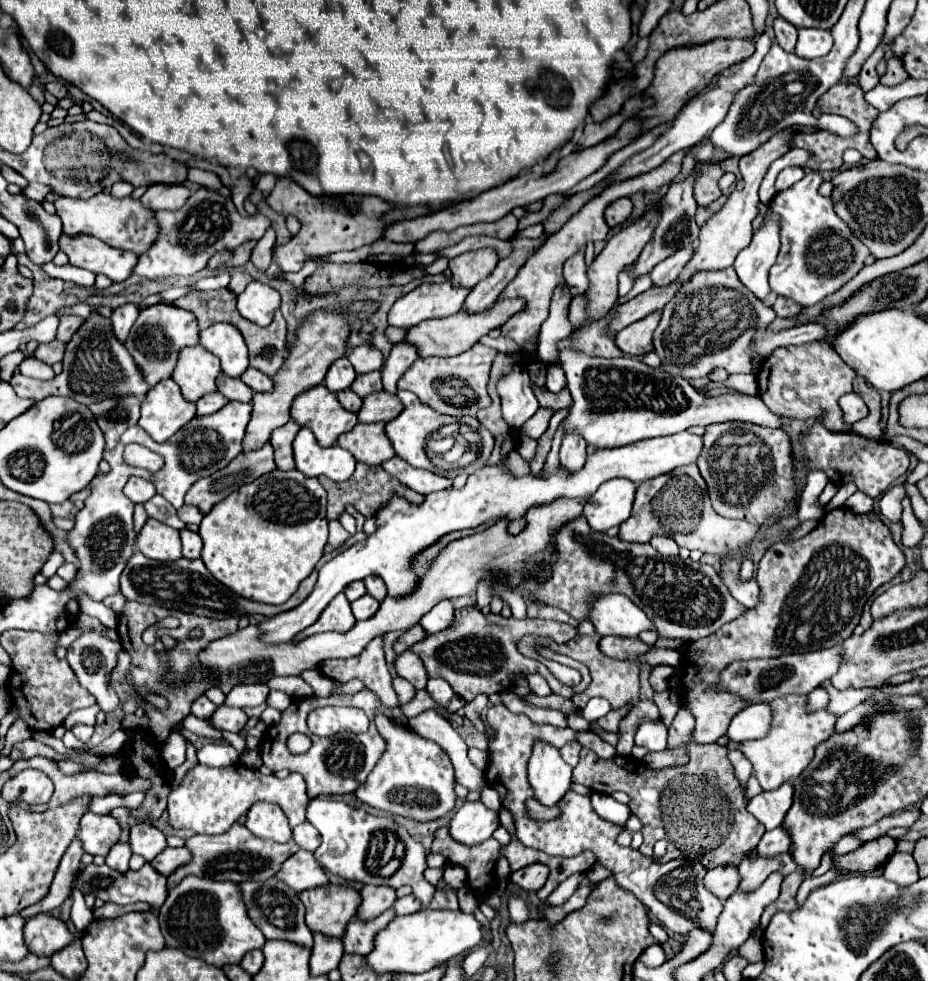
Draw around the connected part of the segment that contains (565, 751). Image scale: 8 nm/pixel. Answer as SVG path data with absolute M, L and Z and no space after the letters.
M572 740L572 742L568 742L566 746L560 748L560 754L562 754L562 758L574 768L574 766L578 764L578 754L580 754L580 750L582 750L582 746L580 746L577 741Z

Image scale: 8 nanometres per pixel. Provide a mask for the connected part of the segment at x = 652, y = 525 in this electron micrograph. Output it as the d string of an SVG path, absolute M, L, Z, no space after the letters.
M680 466L670 474L642 482L636 492L634 510L626 522L620 526L620 538L628 542L650 542L652 536L670 536L678 546L688 550L702 550L710 554L732 554L742 544L748 546L756 536L758 526L744 520L722 518L714 512L706 484L696 466Z

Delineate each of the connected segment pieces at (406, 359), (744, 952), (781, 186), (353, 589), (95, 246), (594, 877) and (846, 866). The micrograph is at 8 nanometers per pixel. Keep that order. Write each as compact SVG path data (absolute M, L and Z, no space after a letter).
M410 342L394 344L390 358L386 360L386 364L382 368L382 380L384 380L386 392L396 394L396 382L410 368L410 364L414 360L418 360L418 350L416 350L414 344L410 344Z
M750 938L750 942L744 942L744 944L738 948L738 954L744 956L748 962L760 962L760 960L764 960L762 938Z
M790 166L790 168L784 168L784 170L778 174L778 178L776 178L776 184L774 184L776 192L782 192L782 190L790 188L794 182L802 180L802 178L804 178L804 174L806 174L806 172L804 172L800 166Z
M360 580L360 582L352 582L350 586L346 586L344 594L346 594L346 598L348 598L350 602L354 602L354 600L358 600L360 596L366 594L366 586L364 586L362 580Z
M64 234L60 238L60 250L70 258L72 266L92 270L94 274L106 274L112 282L126 280L134 270L134 262L138 262L134 252L112 248L106 242L86 234Z
M594 864L586 874L584 874L592 884L598 884L598 882L602 882L602 880L606 880L606 878L610 878L612 874L606 870L606 868L602 868L600 864Z
M882 836L876 840L866 842L858 850L844 854L844 856L834 856L834 866L842 870L842 874L848 872L872 872L874 868L880 868L896 850L896 840Z

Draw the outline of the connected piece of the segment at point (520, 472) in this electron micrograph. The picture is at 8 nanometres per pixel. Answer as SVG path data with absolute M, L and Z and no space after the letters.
M516 450L510 452L503 462L514 476L524 476L530 472L529 463L525 461Z

